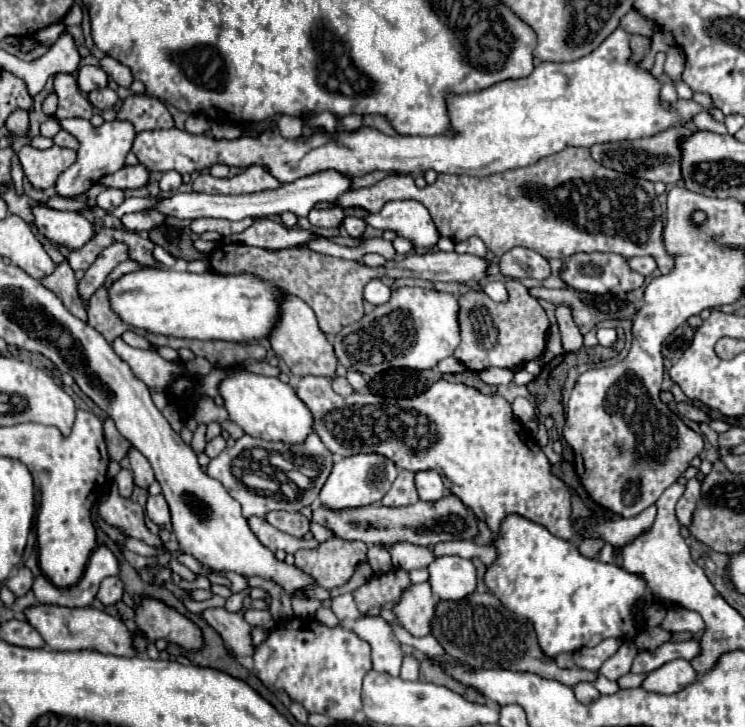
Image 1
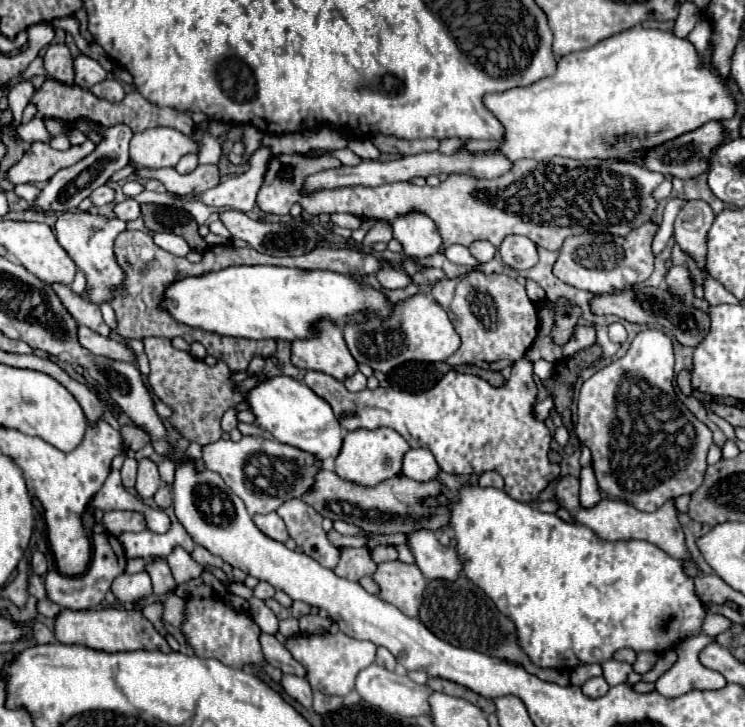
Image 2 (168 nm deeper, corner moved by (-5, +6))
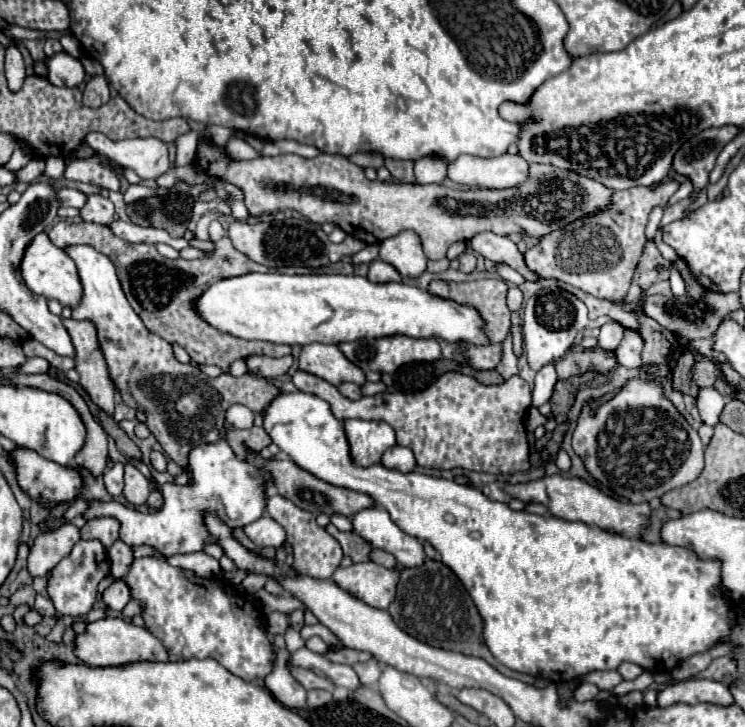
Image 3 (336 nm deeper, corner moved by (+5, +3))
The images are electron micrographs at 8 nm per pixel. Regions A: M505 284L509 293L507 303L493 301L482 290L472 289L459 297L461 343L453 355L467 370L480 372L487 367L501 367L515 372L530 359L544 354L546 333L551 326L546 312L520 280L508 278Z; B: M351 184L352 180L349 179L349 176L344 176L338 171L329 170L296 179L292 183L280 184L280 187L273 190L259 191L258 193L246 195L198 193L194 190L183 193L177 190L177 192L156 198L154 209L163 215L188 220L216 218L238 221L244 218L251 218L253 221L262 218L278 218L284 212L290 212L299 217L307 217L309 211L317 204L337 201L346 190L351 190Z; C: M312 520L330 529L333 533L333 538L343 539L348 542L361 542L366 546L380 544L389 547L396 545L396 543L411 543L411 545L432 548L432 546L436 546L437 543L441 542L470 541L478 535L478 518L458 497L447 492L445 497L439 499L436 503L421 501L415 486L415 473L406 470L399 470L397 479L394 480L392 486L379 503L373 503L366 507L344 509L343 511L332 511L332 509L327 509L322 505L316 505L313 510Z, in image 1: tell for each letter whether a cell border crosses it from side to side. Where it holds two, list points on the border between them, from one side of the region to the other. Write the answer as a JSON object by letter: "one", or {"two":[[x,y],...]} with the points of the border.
{"A":"one","B":"one","C":{"two":[[420,500],[405,506],[385,506],[378,503]]}}

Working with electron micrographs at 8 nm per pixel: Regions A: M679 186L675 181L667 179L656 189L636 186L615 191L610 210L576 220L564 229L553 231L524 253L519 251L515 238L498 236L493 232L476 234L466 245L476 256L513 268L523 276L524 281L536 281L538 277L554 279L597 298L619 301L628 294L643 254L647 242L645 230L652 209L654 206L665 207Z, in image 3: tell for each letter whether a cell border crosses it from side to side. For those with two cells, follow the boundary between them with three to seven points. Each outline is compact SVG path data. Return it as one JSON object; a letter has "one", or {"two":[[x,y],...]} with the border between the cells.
{"A":{"two":[[524,253],[524,262],[538,276]]}}

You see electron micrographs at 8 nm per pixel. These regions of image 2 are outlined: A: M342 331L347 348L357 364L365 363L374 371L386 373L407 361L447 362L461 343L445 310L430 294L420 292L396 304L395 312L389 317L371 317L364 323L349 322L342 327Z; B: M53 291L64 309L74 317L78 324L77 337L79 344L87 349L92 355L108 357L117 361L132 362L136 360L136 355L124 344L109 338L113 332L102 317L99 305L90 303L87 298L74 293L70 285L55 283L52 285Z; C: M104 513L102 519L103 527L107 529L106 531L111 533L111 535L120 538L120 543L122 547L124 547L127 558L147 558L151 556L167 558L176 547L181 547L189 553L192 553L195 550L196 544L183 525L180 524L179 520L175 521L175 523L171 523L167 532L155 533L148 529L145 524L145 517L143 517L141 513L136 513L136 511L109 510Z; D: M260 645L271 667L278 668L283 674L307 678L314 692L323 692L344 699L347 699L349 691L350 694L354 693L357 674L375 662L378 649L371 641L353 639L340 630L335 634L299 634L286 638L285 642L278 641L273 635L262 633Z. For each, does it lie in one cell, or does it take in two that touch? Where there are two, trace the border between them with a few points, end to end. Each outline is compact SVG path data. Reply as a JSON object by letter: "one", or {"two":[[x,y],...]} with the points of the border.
{"A":"one","B":{"two":[[78,325],[83,324],[95,332],[108,337]]},"C":{"two":[[147,529],[125,531],[120,537]]},"D":{"two":[[284,642],[287,650],[306,669],[307,677]]}}

